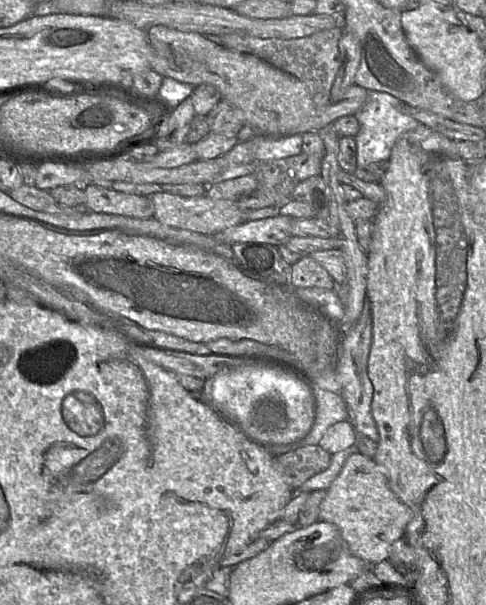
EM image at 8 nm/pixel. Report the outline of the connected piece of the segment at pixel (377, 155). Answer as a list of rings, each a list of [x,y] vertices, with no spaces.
[[[371,90],[364,105],[355,113],[359,122],[359,132],[353,137],[357,145],[357,167],[389,159],[396,141],[405,133],[422,125],[412,115],[403,111],[405,103],[388,93]]]

